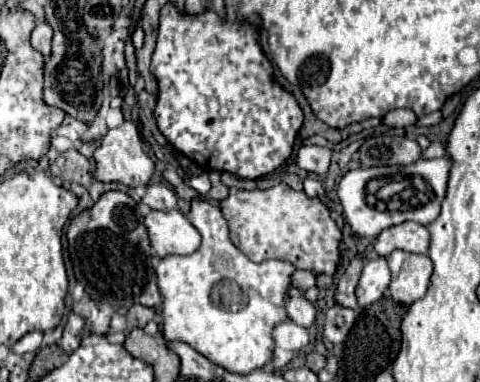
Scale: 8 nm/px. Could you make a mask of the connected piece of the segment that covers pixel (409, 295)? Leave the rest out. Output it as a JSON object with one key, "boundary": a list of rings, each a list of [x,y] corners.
{"boundary":[[[396,250],[386,260],[392,272],[390,294],[394,302],[412,304],[426,294],[432,276],[432,260],[428,256]]]}

